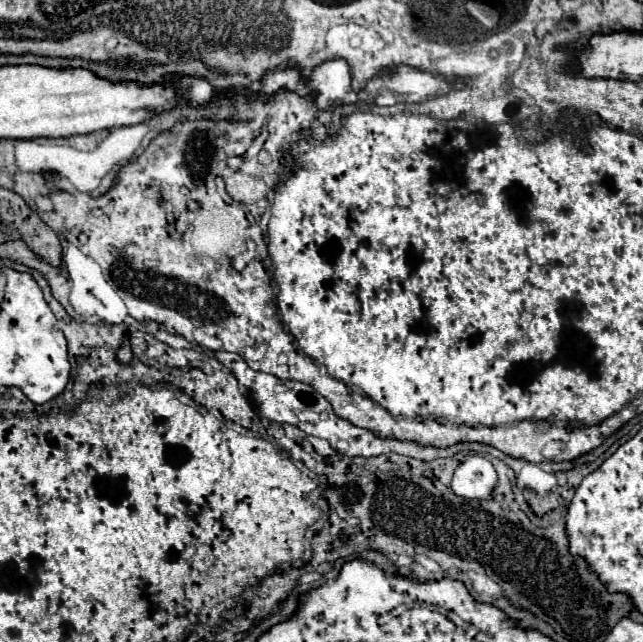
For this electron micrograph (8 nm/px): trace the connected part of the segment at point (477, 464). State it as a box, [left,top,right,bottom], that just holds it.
[451,455,497,499]

